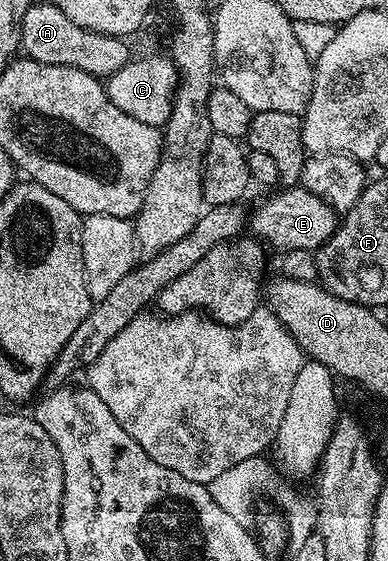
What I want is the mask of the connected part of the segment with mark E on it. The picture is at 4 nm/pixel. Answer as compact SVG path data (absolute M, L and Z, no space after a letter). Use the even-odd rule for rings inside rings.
M286 187L281 191L283 193L274 193L264 198L255 207L254 213L252 209L248 217L249 232L254 232L251 234L271 250L278 249L279 254L293 249L317 251L338 228L339 214L328 202L303 187Z

